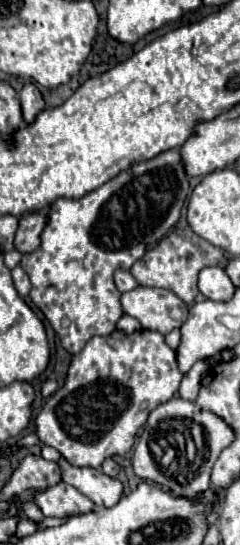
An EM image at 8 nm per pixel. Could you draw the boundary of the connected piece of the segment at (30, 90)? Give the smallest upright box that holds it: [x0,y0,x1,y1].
[18,82,46,122]

